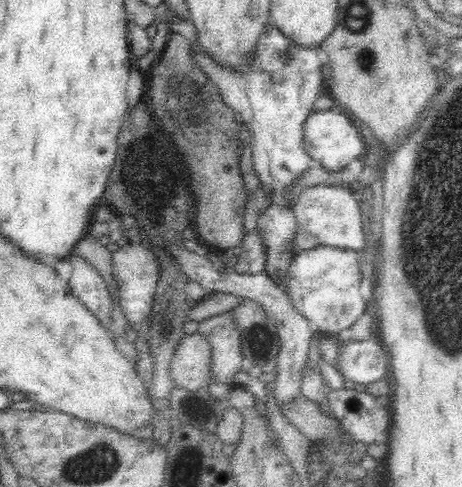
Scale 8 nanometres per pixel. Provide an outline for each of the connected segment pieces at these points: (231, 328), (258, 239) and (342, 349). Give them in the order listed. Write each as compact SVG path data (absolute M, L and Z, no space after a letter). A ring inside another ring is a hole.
M227 311L208 318L199 323L197 332L210 344L212 382L228 384L232 375L241 368L243 359L234 317Z
M257 227L252 228L241 240L242 254L234 266L237 274L256 275L265 271L266 252L263 238Z
M376 340L340 344L336 370L349 385L376 383L388 378L389 356Z

